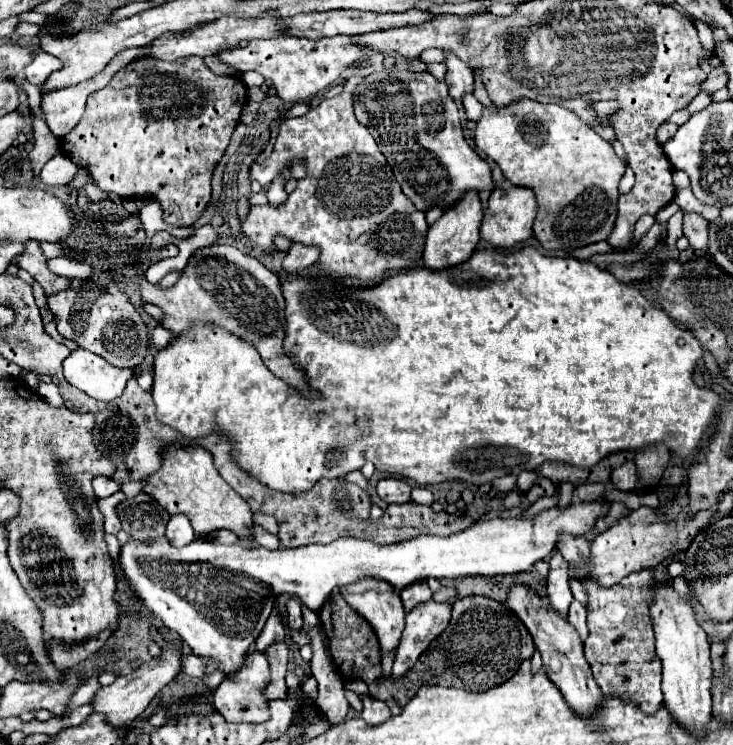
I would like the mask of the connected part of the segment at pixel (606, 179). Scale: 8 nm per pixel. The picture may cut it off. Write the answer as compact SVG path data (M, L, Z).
M529 99L501 107L495 113L483 109L483 117L475 129L475 145L501 167L505 179L529 187L537 195L539 213L535 217L533 233L545 249L571 251L609 239L617 219L617 185L625 173L625 163L615 155L611 143L601 139L575 113L553 103L545 105Z

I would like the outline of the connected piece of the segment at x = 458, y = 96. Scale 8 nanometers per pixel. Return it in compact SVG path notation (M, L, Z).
M447 53L447 77L445 83L449 87L449 95L455 101L461 101L467 93L473 93L475 89L475 79L473 79L473 71L469 71L469 67L465 67L465 63L461 63L461 59L455 59L453 53Z

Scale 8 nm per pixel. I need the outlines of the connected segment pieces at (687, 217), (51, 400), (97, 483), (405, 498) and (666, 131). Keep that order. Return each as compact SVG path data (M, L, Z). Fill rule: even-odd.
M683 213L683 235L689 239L689 245L697 251L705 249L705 241L709 241L707 221L697 213Z
M39 383L39 391L37 391L49 405L55 405L55 407L61 407L63 401L59 397L59 389L53 385L53 383Z
M97 477L97 479L93 479L93 489L95 489L95 495L99 499L103 499L103 497L109 497L109 495L121 491L121 483L113 481L111 477Z
M387 477L381 479L377 483L377 495L385 501L385 503L395 503L395 505L403 505L411 501L411 485L407 481L395 479L395 477Z
M663 123L659 129L657 129L657 141L663 145L663 143L667 143L673 135L675 135L675 131L677 131L677 125L673 125L673 123Z

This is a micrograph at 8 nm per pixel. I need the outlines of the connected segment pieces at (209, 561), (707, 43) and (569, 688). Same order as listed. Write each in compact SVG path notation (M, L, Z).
M601 483L591 485L579 485L573 493L571 503L561 509L553 507L547 511L541 511L535 517L515 517L515 519L485 519L469 527L467 531L461 531L451 537L437 537L437 535L419 535L409 541L381 545L375 541L365 539L337 539L329 545L309 545L309 547L297 547L297 549L277 549L269 551L265 547L241 547L241 545L221 545L211 543L205 539L193 541L185 547L173 547L167 537L157 539L157 543L139 543L137 539L131 539L123 545L119 563L123 565L123 573L127 581L133 585L133 591L141 599L141 603L159 617L165 627L179 633L181 639L191 647L193 655L207 659L205 673L211 675L215 671L221 671L225 677L233 677L243 665L249 655L249 647L259 637L267 617L273 611L275 597L281 593L297 595L303 605L307 605L313 611L319 611L319 607L329 599L331 591L341 585L349 585L357 579L365 577L379 577L389 581L393 587L403 589L405 585L411 585L415 581L425 581L429 577L433 579L465 579L465 577L501 577L501 575L517 575L527 569L531 569L537 561L545 559L557 545L559 535L585 535L589 533L597 519L609 515L609 501L607 501L607 487Z
M692 18L692 20L695 21L695 27L697 27L697 31L699 31L699 39L701 39L703 47L709 49L709 51L713 51L713 35L711 35L709 25L705 25L705 23L699 21L699 19Z
M521 583L509 585L505 603L509 605L511 611L515 611L521 617L521 621L525 623L525 627L533 635L533 641L543 657L545 673L559 687L559 691L563 693L569 707L577 715L583 715L583 717L593 715L597 711L597 703L603 693L591 675L591 667L583 655L583 643L581 643L575 627L569 623L569 619L559 615L551 605L545 605L537 591L529 589L527 585L521 585Z

